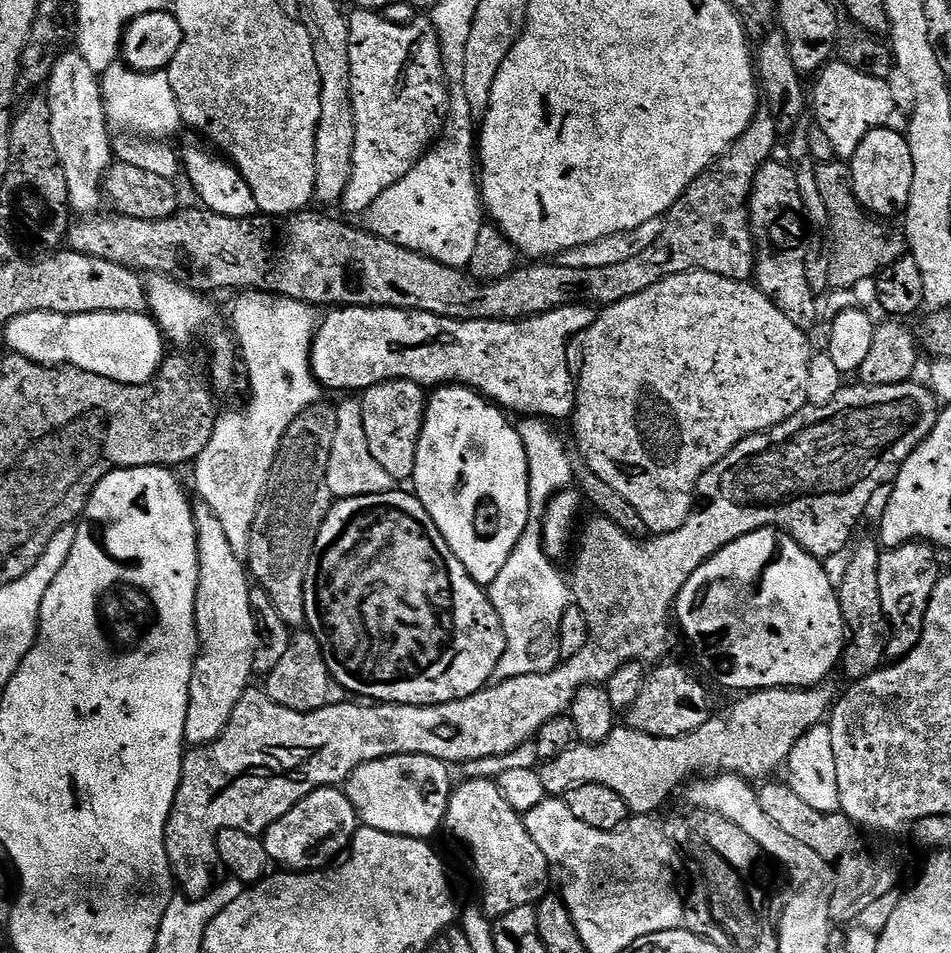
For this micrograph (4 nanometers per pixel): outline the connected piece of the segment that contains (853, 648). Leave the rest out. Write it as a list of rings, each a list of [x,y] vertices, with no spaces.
[[[859,540],[851,549],[846,576],[838,589],[846,629],[842,672],[844,668],[852,682],[859,682],[880,671],[888,651],[888,619],[882,610],[882,594],[878,594],[878,562],[882,548],[872,540]]]

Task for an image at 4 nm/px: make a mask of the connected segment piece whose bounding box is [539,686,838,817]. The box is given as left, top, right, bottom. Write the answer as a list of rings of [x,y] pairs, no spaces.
[[[817,686],[815,688],[761,688],[759,692],[750,692],[750,693],[741,695],[739,697],[740,701],[738,701],[737,704],[734,705],[733,708],[730,709],[729,712],[725,714],[725,716],[718,716],[718,714],[713,715],[711,717],[711,719],[708,719],[708,721],[700,729],[694,730],[693,733],[686,734],[684,737],[658,738],[657,736],[650,736],[648,734],[642,734],[641,732],[638,732],[638,731],[634,730],[633,728],[630,728],[630,727],[627,727],[627,726],[618,726],[618,727],[616,727],[616,729],[614,729],[612,731],[612,733],[610,734],[610,738],[606,738],[606,742],[604,742],[602,744],[581,744],[581,743],[578,743],[578,744],[576,744],[575,747],[569,748],[568,750],[566,750],[565,753],[560,754],[560,756],[556,757],[556,759],[547,761],[547,763],[545,763],[543,765],[544,768],[541,767],[539,769],[540,777],[542,778],[542,786],[544,787],[545,793],[547,793],[547,795],[549,797],[552,797],[552,798],[566,798],[570,794],[570,790],[578,790],[578,786],[606,786],[610,790],[614,790],[614,794],[618,794],[622,798],[622,802],[626,802],[626,806],[628,807],[629,813],[635,814],[637,816],[651,817],[653,814],[656,814],[656,813],[652,813],[652,812],[658,811],[659,808],[662,807],[663,804],[666,803],[667,800],[670,799],[671,796],[674,795],[675,792],[678,791],[680,787],[682,787],[681,789],[683,789],[685,787],[685,785],[687,785],[689,783],[689,781],[687,782],[687,780],[690,779],[691,776],[696,776],[696,775],[699,774],[699,772],[712,772],[712,773],[708,773],[708,774],[727,774],[727,775],[730,775],[730,776],[739,776],[739,777],[741,777],[741,778],[743,778],[743,779],[745,779],[749,782],[757,782],[756,780],[760,780],[760,779],[761,779],[760,781],[763,781],[765,778],[768,778],[768,777],[763,778],[763,776],[768,776],[768,775],[771,774],[771,772],[778,771],[779,768],[780,768],[780,771],[781,771],[781,769],[783,769],[785,767],[785,765],[787,765],[788,755],[790,754],[790,752],[792,750],[794,750],[794,746],[798,742],[798,738],[802,738],[802,734],[806,734],[810,729],[818,726],[819,724],[825,723],[826,717],[829,715],[830,709],[831,709],[834,701],[837,699],[837,696],[838,696],[838,692],[835,692],[834,689],[828,688],[828,687],[829,686]]]

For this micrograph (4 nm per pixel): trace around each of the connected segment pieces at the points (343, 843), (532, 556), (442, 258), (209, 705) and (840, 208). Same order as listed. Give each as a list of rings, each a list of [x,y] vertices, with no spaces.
[[[333,786],[314,790],[299,800],[285,816],[269,826],[262,839],[273,865],[281,864],[288,874],[307,874],[335,865],[351,849],[357,831],[358,817],[350,798]]]
[[[524,418],[518,424],[522,446],[526,446],[526,462],[530,474],[530,514],[518,546],[506,558],[502,574],[490,585],[492,605],[502,622],[506,650],[496,667],[501,681],[519,676],[540,676],[558,666],[558,637],[562,614],[570,606],[570,584],[562,573],[556,572],[553,557],[544,552],[544,515],[548,503],[560,492],[573,487],[572,462],[564,444],[552,433],[553,425],[540,418]]]
[[[464,88],[451,89],[448,115],[436,143],[406,178],[390,186],[368,207],[366,219],[367,231],[373,236],[425,253],[450,268],[467,269],[470,258],[474,258],[474,246],[478,246],[480,228],[486,223],[486,213],[478,183],[478,126],[466,103]]]
[[[203,502],[193,503],[192,513],[196,522],[200,567],[200,589],[196,595],[200,651],[192,662],[190,706],[184,739],[192,748],[207,748],[226,730],[238,702],[244,699],[244,693],[253,683],[258,612],[252,606],[254,588],[250,583],[250,573],[245,561],[234,554],[234,546],[230,546],[226,539],[222,522],[218,522],[214,510]]]
[[[843,161],[819,164],[816,168],[818,190],[826,205],[830,232],[830,267],[828,278],[832,290],[855,291],[858,285],[868,283],[879,272],[901,259],[907,251],[907,239],[901,231],[892,230],[883,221],[867,213],[857,202],[853,192],[851,169]]]

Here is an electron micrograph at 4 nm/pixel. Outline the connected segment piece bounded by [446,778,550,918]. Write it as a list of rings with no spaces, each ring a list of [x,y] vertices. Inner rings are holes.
[[[468,778],[465,784],[457,783],[452,790],[452,797],[448,799],[448,815],[446,817],[446,828],[449,828],[466,847],[472,851],[472,864],[476,867],[476,876],[480,879],[480,884],[484,887],[484,906],[482,906],[482,912],[489,918],[495,918],[497,916],[505,916],[510,910],[514,910],[518,906],[523,904],[532,904],[539,901],[541,897],[545,895],[548,880],[550,884],[550,869],[546,862],[546,854],[542,854],[542,850],[538,846],[538,842],[534,842],[534,838],[530,838],[530,830],[526,830],[524,825],[524,818],[521,813],[514,810],[514,806],[510,806],[510,802],[506,802],[506,798],[502,798],[500,793],[499,783],[492,778]]]

